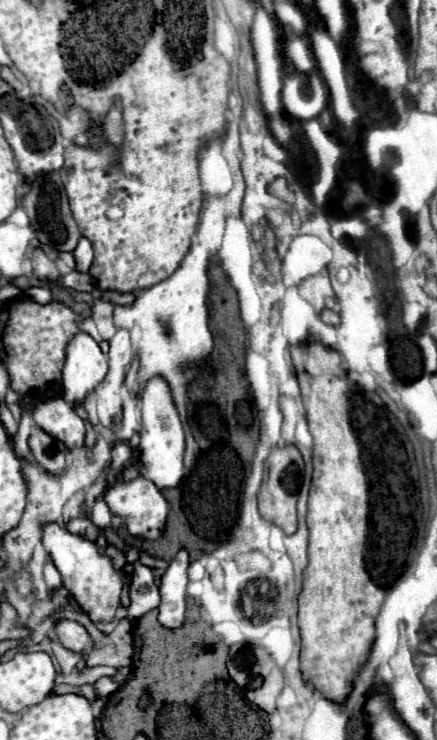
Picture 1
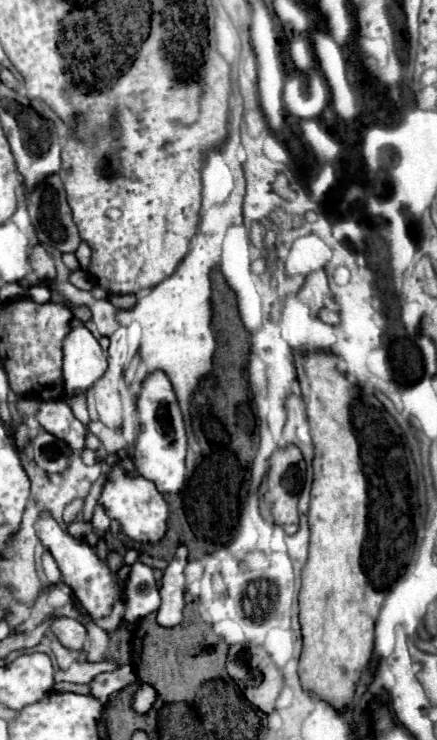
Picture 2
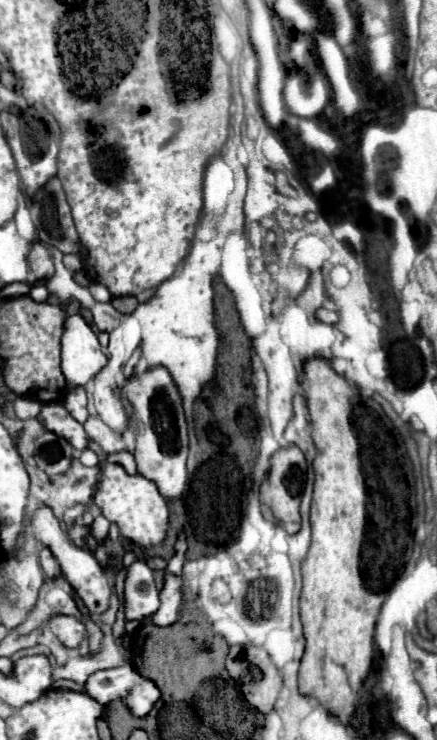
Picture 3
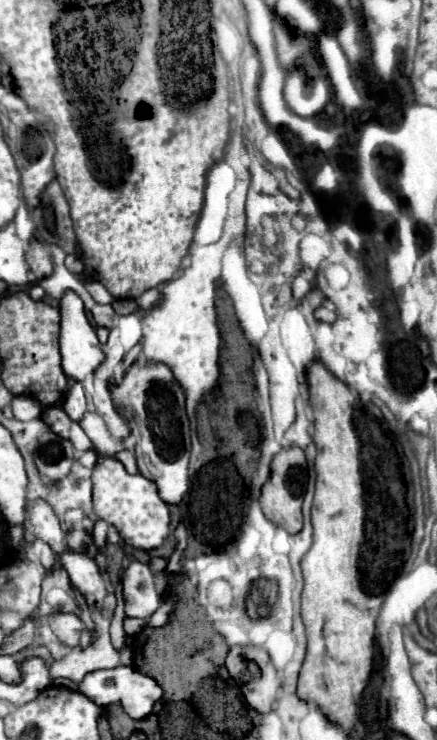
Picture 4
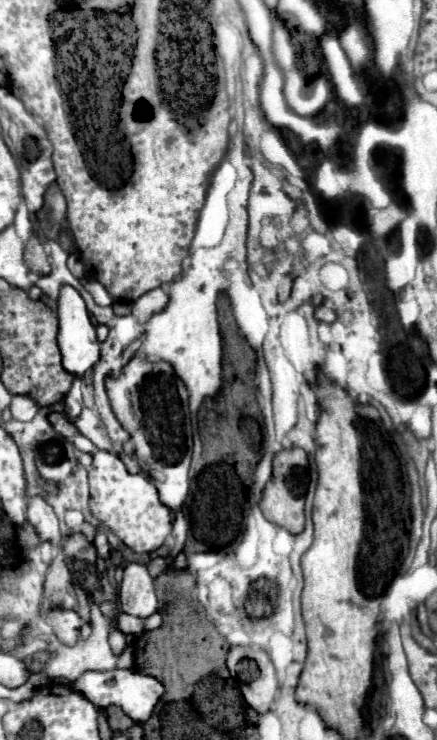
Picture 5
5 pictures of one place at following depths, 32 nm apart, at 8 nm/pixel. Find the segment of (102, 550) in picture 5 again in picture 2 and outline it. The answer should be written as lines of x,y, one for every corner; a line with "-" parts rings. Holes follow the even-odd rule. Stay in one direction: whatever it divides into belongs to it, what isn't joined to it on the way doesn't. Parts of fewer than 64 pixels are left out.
96,504
96,508
94,508
94,516
92,516
92,524
94,524
98,536
104,536
104,532
108,530
108,526
110,526
110,518
108,518
108,512
106,512
106,508
104,508
102,504

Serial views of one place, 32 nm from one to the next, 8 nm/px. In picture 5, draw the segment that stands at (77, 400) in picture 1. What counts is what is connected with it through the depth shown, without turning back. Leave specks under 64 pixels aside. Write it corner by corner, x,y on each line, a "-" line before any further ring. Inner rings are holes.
62,286
62,290
60,290
58,322
60,322
58,324
58,346
60,346
60,352
62,352
64,370
70,372
76,378
88,376
102,356
100,354
100,342
96,338
96,328
92,326
92,322
88,318
88,310
86,310
82,296
70,286

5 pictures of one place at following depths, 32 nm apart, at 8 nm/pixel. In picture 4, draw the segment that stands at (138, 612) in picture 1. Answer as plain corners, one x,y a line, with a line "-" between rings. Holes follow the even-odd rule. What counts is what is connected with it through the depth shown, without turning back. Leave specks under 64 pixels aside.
132,562
124,570
124,606
126,606
126,616
128,618
150,618
158,606
160,606
160,596
154,588
154,576
150,568
142,562

